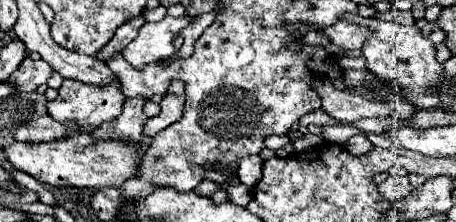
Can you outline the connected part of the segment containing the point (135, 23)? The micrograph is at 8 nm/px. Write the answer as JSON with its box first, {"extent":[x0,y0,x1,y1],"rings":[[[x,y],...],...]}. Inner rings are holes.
{"extent":[97,17,145,63],"rings":[[[133,17],[131,21],[123,23],[123,25],[115,31],[115,37],[97,53],[97,59],[107,63],[107,61],[111,59],[111,55],[123,51],[123,49],[137,37],[137,31],[139,31],[139,27],[141,27],[143,23],[145,23],[145,21],[143,21],[141,17]]]}

